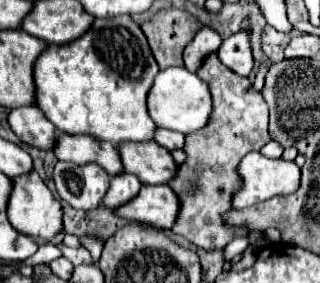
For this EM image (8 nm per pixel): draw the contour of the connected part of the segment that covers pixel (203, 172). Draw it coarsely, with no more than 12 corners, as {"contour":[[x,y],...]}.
{"contour":[[216,53],[196,75],[214,121],[186,135],[172,233],[200,249],[248,235],[224,215],[238,165],[270,141],[262,93]]}

